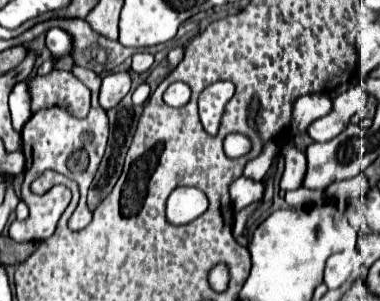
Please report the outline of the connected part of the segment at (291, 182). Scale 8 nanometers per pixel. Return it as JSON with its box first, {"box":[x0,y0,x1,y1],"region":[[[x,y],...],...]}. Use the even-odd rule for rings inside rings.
{"box":[280,143,306,191],"region":[[[288,143],[284,149],[284,159],[286,159],[286,167],[280,179],[280,189],[290,191],[290,189],[298,189],[302,185],[302,177],[306,175],[306,155],[296,149],[292,143]]]}

